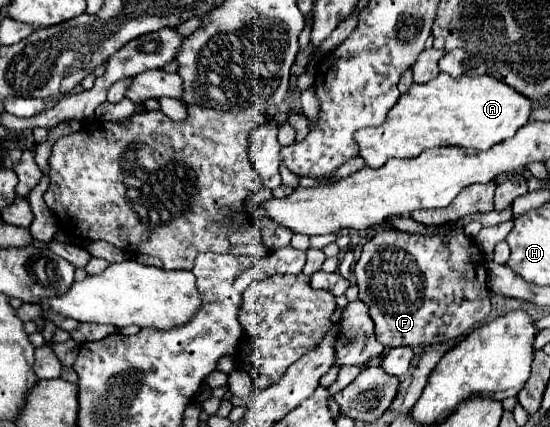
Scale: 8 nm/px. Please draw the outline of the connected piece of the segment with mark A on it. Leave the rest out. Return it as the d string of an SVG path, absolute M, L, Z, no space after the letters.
M439 73L435 79L427 83L413 83L405 95L397 101L397 105L389 111L387 119L379 127L359 129L355 133L355 141L361 147L361 157L369 167L381 167L391 157L417 157L421 151L431 147L447 147L447 145L459 145L459 147L473 147L473 149L489 149L495 143L501 143L517 133L519 127L529 123L529 117L533 113L533 101L525 99L521 93L513 91L509 85L501 83L499 79L493 79L491 75L479 75L479 77L449 77L447 73Z

